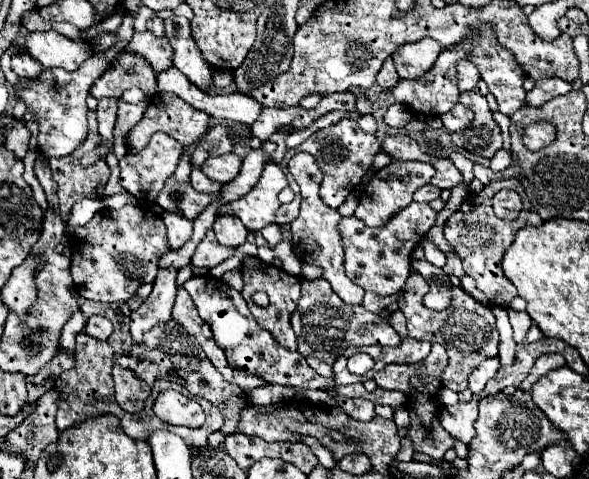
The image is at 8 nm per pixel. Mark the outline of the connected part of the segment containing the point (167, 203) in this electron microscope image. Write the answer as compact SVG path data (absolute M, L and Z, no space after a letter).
M182 153L182 159L178 161L178 167L176 167L174 175L170 179L166 179L164 189L160 191L156 203L164 211L182 213L188 219L196 219L210 203L214 203L214 199L218 199L218 195L220 193L216 193L216 195L198 193L198 191L194 191L194 187L190 187L188 155Z

